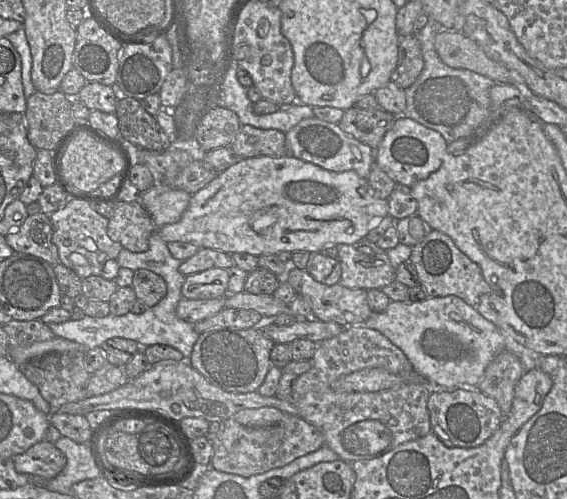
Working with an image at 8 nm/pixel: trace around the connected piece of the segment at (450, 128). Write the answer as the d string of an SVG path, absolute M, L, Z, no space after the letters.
M433 18L418 32L424 68L416 81L407 89L404 116L423 126L436 130L447 144L470 137L487 120L491 101L489 91L493 80L467 69L451 68L444 64L435 49L435 37L442 26Z

